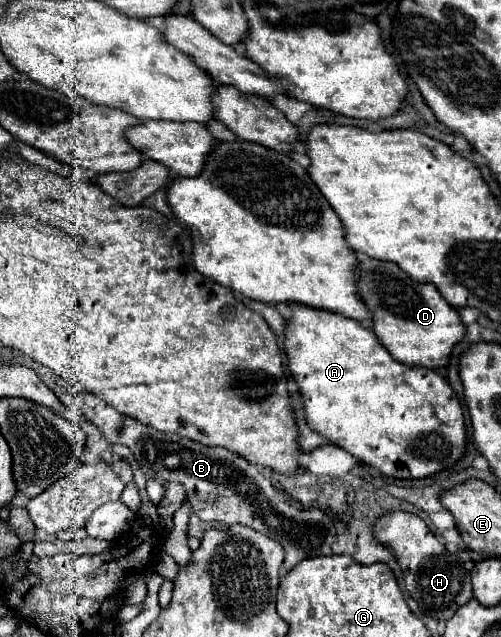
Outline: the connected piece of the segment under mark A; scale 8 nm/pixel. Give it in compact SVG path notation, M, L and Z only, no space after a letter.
M291 304L291 310L293 316L287 322L285 352L305 400L307 422L313 430L391 478L427 478L453 468L461 456L465 456L467 428L463 406L441 374L429 368L403 366L377 340L375 332L361 322L301 304Z

